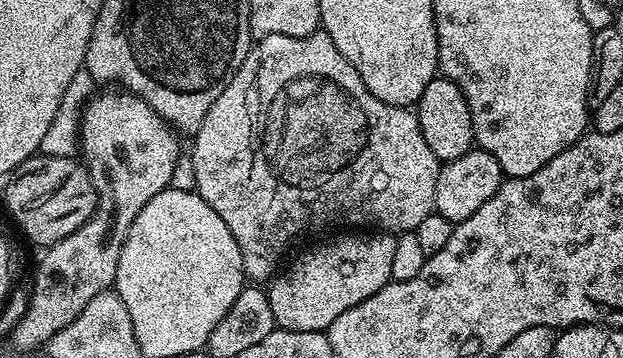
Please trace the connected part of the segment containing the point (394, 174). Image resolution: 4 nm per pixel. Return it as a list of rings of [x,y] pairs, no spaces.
[[[318,28],[313,34],[300,38],[299,36],[267,36],[256,44],[250,45],[249,54],[243,60],[239,72],[219,92],[219,100],[211,104],[207,116],[203,116],[203,124],[197,134],[192,135],[193,142],[193,182],[195,192],[215,212],[219,212],[223,224],[231,228],[231,236],[235,236],[235,244],[239,244],[239,252],[243,256],[245,277],[250,283],[265,284],[278,273],[282,265],[281,257],[289,250],[289,245],[296,238],[309,234],[312,230],[329,230],[332,226],[341,228],[372,228],[377,232],[384,232],[400,236],[406,232],[416,231],[427,216],[434,213],[435,180],[439,180],[442,163],[438,162],[435,152],[431,152],[427,140],[423,140],[423,132],[419,128],[419,120],[412,109],[404,106],[392,106],[379,100],[363,84],[359,72],[335,48],[331,36],[326,30]]]

